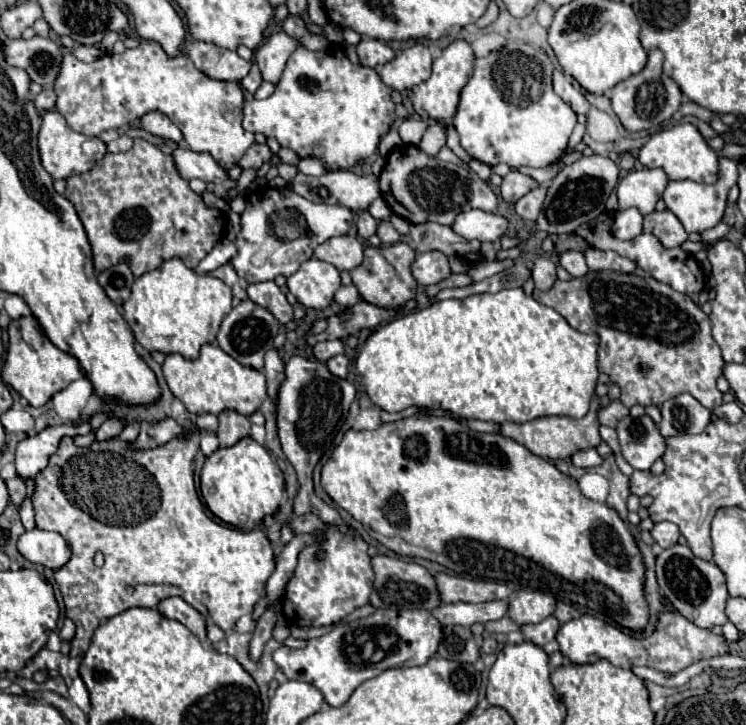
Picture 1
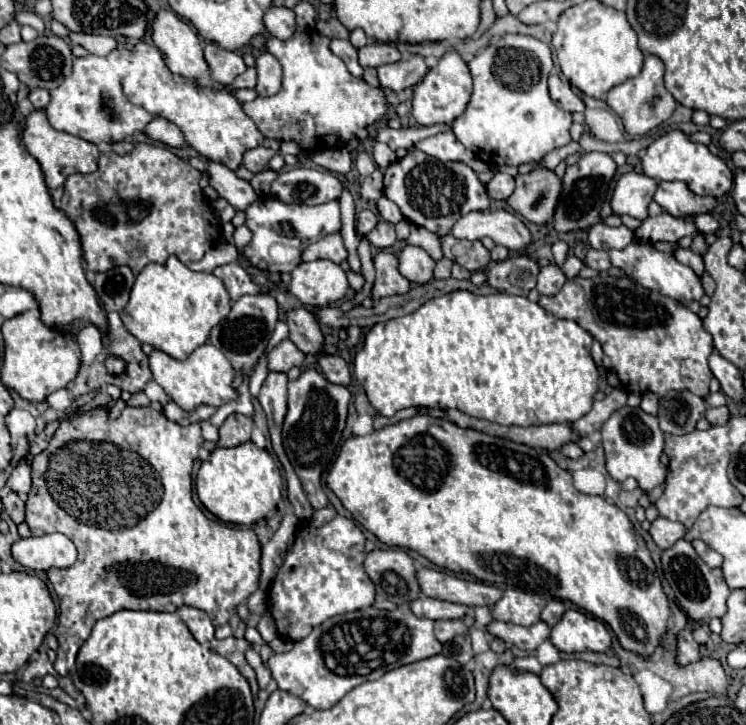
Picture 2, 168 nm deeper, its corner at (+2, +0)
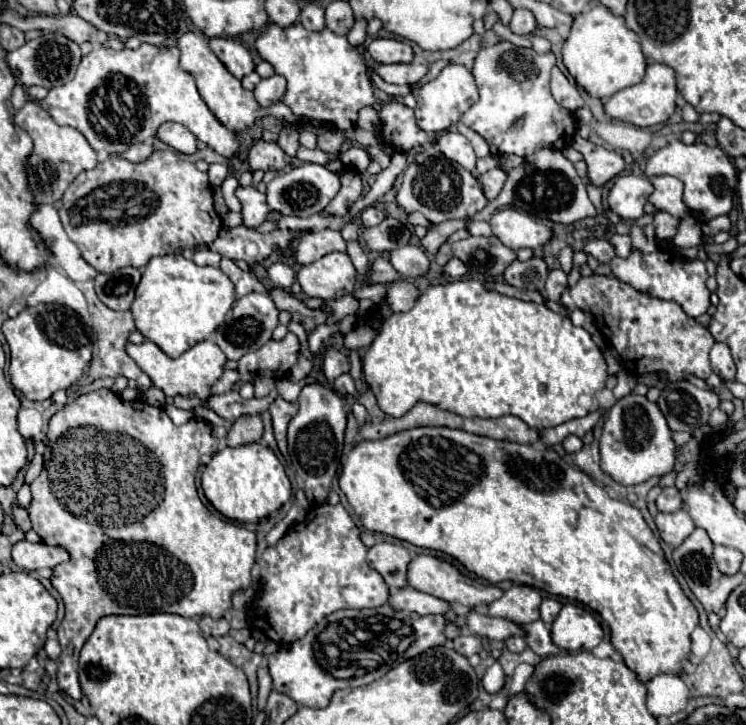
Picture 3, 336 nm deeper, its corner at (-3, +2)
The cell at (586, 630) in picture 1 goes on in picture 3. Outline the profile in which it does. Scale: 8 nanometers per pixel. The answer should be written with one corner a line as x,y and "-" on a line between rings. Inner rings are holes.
564,604
550,628
552,642
562,650
592,650
604,638
594,616
574,604

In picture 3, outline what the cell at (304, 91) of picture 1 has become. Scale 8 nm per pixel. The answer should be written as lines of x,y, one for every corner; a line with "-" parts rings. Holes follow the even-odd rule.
294,22
288,28
268,24
254,46
260,58
270,62
276,74
286,78
288,90
282,102
288,104
294,114
316,118
346,130
356,124
360,108
374,104
372,82
364,58
348,44
346,36
338,36
328,28
322,32
308,32
300,22

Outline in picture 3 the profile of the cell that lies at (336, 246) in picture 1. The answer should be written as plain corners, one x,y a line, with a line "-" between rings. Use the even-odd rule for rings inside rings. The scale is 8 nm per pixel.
320,230
310,232
298,240
298,246
294,248
294,258
298,260
298,264
304,266
330,252
346,252
346,242
336,230

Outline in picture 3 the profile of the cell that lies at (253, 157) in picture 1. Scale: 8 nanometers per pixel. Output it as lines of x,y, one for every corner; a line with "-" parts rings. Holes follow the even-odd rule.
258,140
248,154
248,162
252,170
282,170
286,166
286,154
276,142

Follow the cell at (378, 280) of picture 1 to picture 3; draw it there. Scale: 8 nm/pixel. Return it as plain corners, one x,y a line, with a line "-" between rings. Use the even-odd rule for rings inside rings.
376,258
366,274
366,284
376,284
376,282
382,282
382,284
392,284
400,280
400,274
392,268
392,264
388,262
388,258

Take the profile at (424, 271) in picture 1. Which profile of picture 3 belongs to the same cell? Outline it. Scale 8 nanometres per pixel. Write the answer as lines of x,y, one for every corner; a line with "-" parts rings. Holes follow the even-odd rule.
402,246
398,250
392,250
388,254
390,264
396,268
396,272
400,272
400,276
404,278
418,278
424,276
428,272
428,256
422,248
418,246

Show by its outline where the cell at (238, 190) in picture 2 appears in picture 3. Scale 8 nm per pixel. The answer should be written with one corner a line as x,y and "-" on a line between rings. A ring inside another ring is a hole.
248,186
248,188
238,188
236,196
242,202
242,220
244,220
244,226
258,228
262,222
266,222
270,208
268,208
266,196
262,192
258,192
256,188

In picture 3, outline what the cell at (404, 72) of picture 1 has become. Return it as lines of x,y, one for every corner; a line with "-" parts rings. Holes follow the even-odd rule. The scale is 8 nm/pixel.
380,64
376,72
390,84
414,84
428,72
428,68
422,64

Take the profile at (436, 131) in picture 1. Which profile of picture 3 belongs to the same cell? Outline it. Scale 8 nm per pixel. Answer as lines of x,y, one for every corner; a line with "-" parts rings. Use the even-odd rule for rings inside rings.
446,130
446,132
442,132
438,136
438,148
448,160
458,162
468,172
474,172
474,168
476,168
476,154
474,154
472,144
468,142
466,136
462,136
456,130

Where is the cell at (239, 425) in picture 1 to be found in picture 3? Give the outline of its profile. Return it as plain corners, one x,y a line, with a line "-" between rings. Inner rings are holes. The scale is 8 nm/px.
240,416
230,428
226,442
228,446
252,444
252,442
260,442
262,434
264,434
264,426
262,426
260,416

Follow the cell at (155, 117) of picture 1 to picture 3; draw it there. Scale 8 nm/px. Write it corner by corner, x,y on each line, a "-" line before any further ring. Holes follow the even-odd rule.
176,122
162,124
158,130
158,138
168,146
172,146
174,150
178,150
180,154
194,154
198,150
196,136
186,126

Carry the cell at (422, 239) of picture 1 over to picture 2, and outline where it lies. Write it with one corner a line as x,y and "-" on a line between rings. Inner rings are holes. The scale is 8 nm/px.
453,234
441,236
441,246
445,258
461,264
467,270
483,270
489,262
489,250
483,248
481,242
467,242
467,240
457,240

